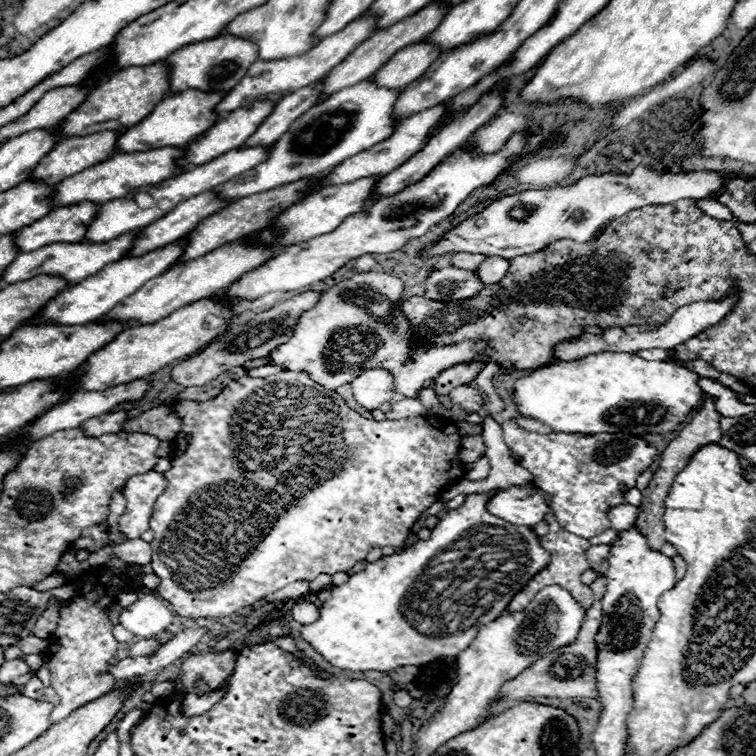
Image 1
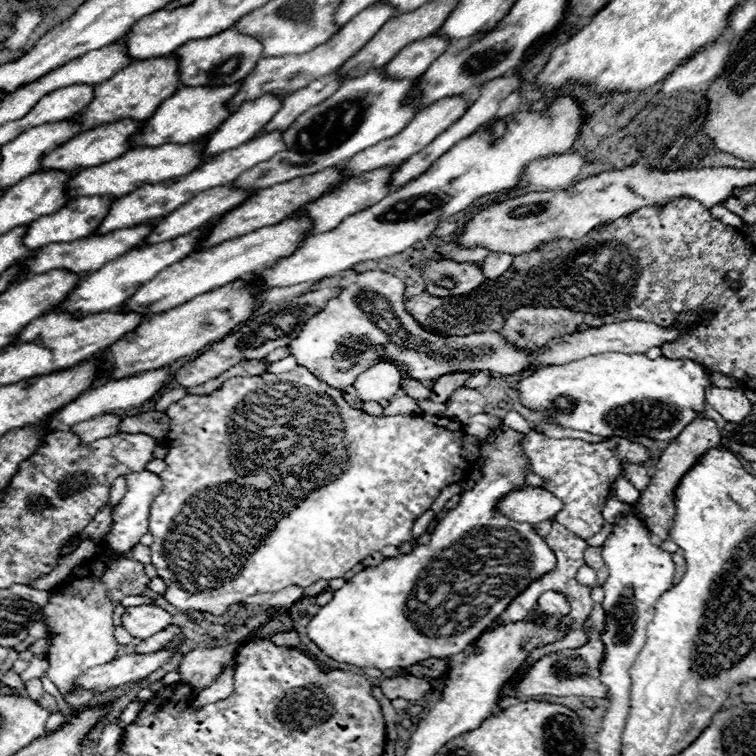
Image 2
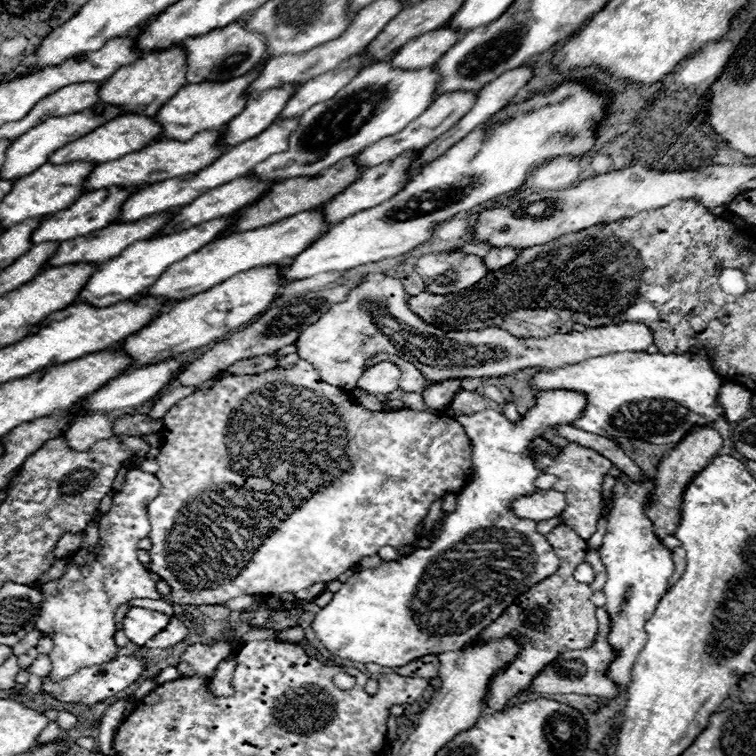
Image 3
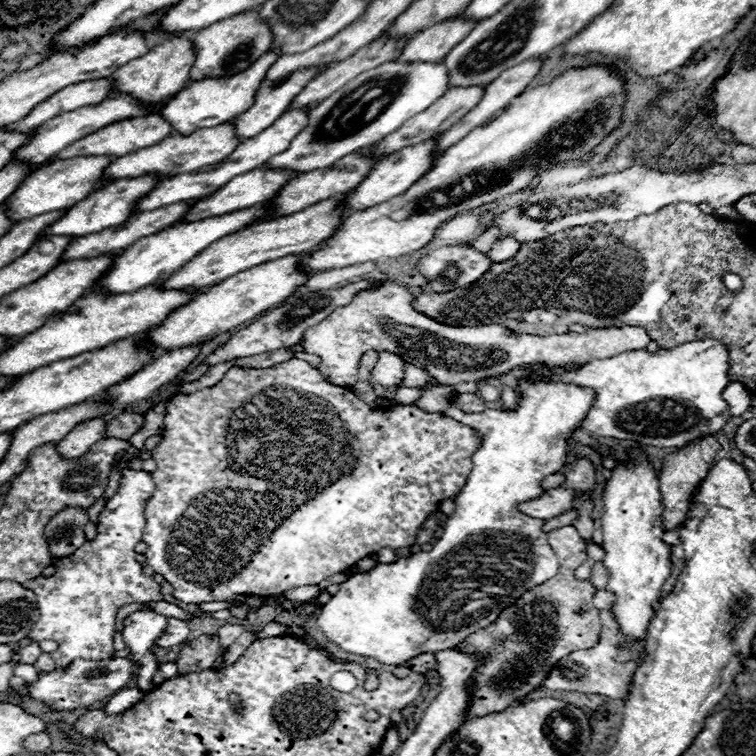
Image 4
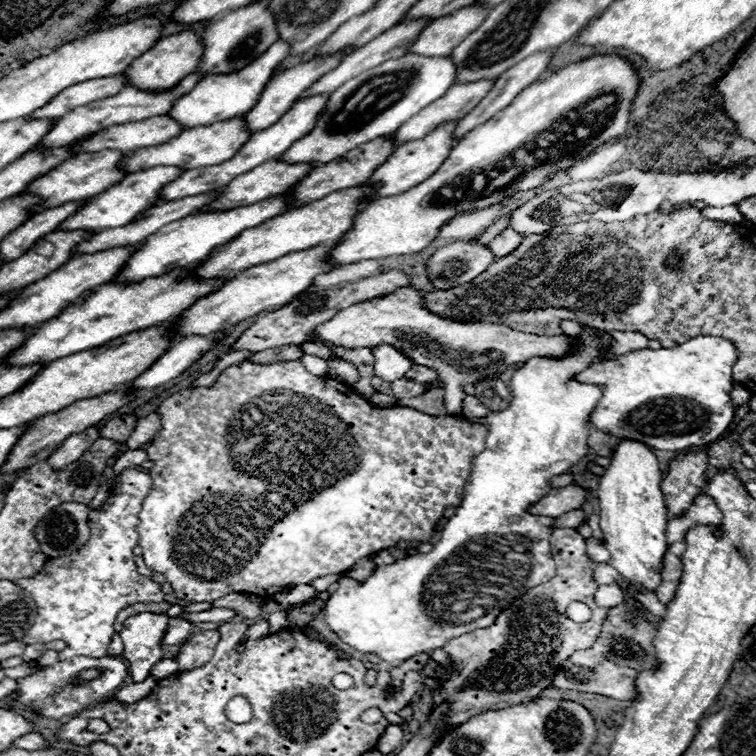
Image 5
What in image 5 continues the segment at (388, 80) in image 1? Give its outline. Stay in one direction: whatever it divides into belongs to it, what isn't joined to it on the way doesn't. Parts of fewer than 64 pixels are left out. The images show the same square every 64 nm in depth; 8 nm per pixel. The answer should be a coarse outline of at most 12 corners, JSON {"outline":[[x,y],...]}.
{"outline":[[468,6],[428,24],[410,54],[450,56],[488,10]]}

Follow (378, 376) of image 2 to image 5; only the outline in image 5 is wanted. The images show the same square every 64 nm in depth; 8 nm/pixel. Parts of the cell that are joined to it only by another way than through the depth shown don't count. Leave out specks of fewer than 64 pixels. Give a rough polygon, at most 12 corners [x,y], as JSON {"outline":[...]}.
{"outline":[[386,344],[372,348],[374,376],[384,382],[402,378],[412,362]]}

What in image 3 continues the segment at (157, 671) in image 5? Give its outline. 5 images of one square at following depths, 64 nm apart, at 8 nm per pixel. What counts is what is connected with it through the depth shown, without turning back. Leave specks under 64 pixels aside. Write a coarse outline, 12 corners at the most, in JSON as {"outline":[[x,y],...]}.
{"outline":[[168,666],[154,678],[156,684],[180,678],[176,668]]}

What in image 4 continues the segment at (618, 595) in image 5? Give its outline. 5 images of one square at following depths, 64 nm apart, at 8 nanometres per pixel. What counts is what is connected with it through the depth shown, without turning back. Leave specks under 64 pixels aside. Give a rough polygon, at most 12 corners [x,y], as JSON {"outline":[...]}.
{"outline":[[596,590],[592,602],[598,610],[610,608],[614,596]]}

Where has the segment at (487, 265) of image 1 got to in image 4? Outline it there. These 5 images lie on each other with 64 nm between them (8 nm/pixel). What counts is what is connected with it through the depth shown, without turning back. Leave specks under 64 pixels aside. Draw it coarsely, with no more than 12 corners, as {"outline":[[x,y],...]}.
{"outline":[[514,238],[494,242],[488,252],[492,262],[506,262],[520,250]]}

